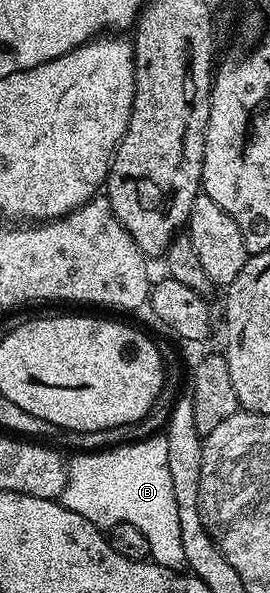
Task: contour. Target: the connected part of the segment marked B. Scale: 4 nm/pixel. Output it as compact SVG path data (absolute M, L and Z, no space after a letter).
M163 435L148 437L145 441L134 442L133 445L120 445L117 449L106 450L105 453L80 453L73 461L69 460L67 466L68 482L58 498L61 505L74 511L74 515L82 515L82 519L90 519L90 523L94 523L102 531L110 530L118 523L134 523L134 527L138 527L138 531L142 531L142 535L146 535L146 543L150 543L148 556L155 564L177 571L185 568L186 551L182 551L182 534L178 524L178 503L174 503L174 486L170 484L170 467L166 467L166 439Z

